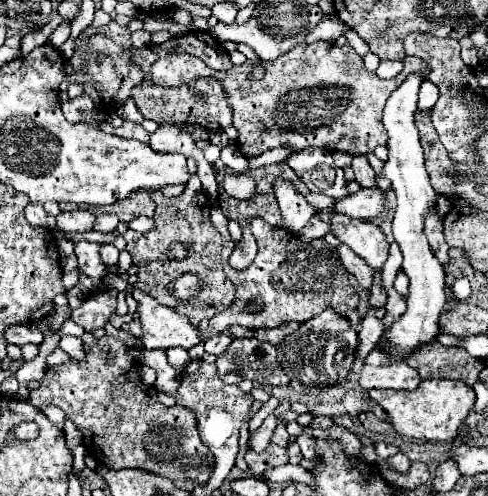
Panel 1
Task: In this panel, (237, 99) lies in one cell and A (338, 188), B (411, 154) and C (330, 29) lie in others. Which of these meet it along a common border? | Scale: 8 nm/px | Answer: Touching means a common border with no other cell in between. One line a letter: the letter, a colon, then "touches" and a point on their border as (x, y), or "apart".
A: touches (314, 146)
B: touches (387, 100)
C: touches (320, 40)

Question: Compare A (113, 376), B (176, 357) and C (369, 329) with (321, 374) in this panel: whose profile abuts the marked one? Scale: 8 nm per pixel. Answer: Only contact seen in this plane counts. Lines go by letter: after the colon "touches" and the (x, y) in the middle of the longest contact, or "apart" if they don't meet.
A: apart
B: apart
C: touches (358, 343)

